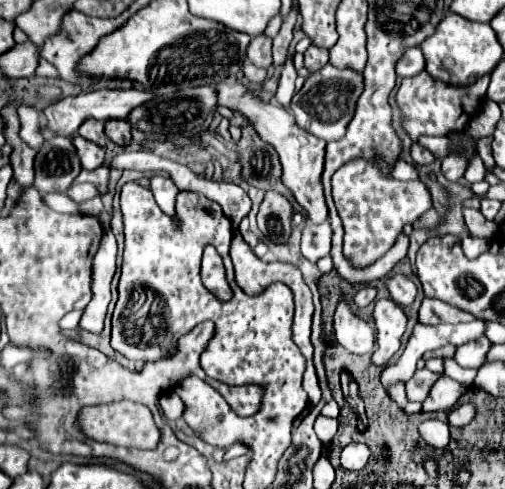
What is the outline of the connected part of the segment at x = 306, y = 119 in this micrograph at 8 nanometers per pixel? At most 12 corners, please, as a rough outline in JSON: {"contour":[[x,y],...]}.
{"contour":[[331,63],[293,95],[297,125],[337,141],[355,113],[363,75]]}

